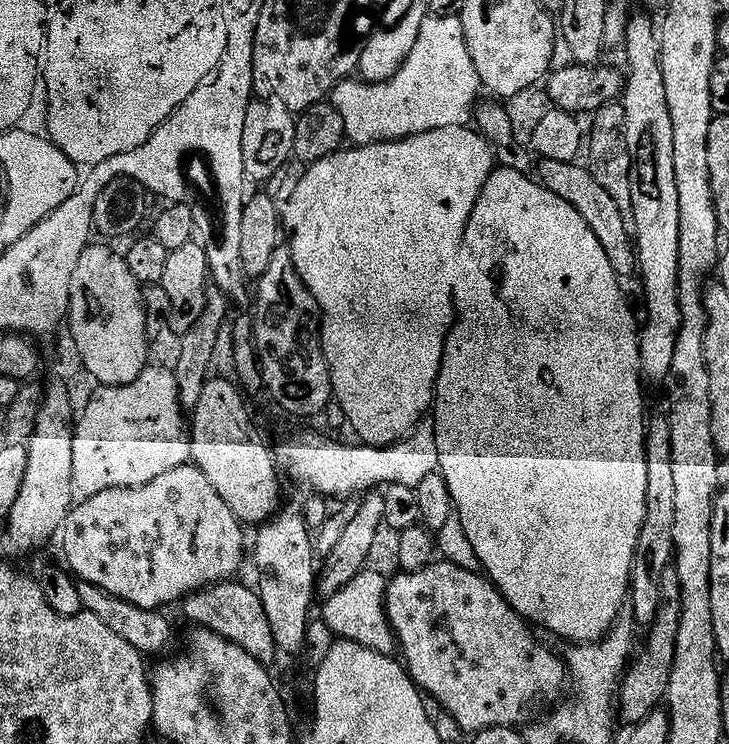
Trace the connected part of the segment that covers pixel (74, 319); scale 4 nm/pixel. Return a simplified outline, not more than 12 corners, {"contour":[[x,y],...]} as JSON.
{"contour":[[89,243],[66,324],[97,385],[149,367],[145,289]]}

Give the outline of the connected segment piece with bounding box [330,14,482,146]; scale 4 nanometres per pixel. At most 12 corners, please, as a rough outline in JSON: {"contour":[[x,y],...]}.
{"contour":[[428,15],[384,84],[341,80],[353,145],[471,125],[478,70],[459,16]]}

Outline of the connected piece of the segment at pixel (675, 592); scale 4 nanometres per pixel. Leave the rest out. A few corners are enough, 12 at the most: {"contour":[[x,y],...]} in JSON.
{"contour":[[673,566],[648,645],[625,671],[618,716],[641,724],[665,699],[674,666],[682,586]]}

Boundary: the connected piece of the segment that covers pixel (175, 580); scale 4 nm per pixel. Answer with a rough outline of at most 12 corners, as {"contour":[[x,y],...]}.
{"contour":[[191,463],[81,499],[67,567],[134,606],[231,581],[245,525]]}

